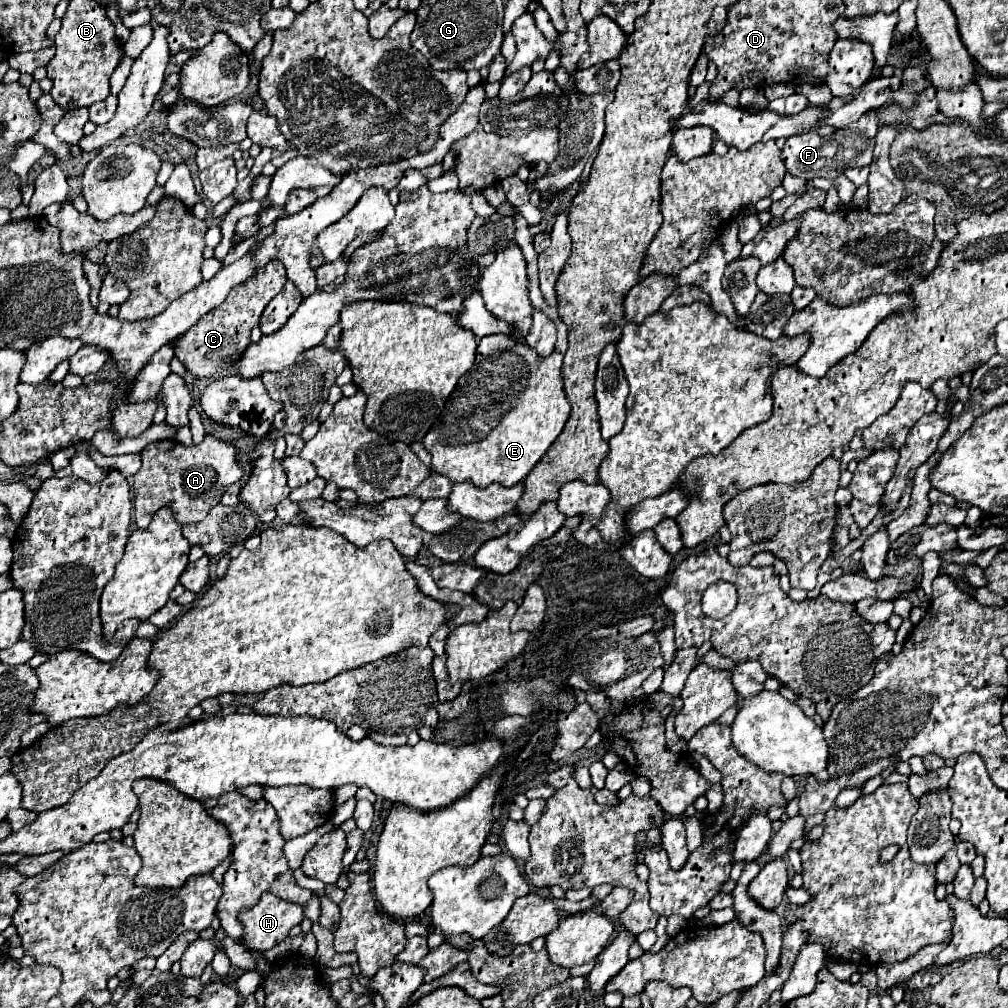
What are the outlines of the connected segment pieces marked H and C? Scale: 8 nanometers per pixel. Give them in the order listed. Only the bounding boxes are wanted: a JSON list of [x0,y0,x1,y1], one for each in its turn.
[[240,892,304,952],[174,262,286,380]]

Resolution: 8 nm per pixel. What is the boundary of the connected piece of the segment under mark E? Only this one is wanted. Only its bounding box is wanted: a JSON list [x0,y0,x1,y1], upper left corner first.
[422,214,570,488]

